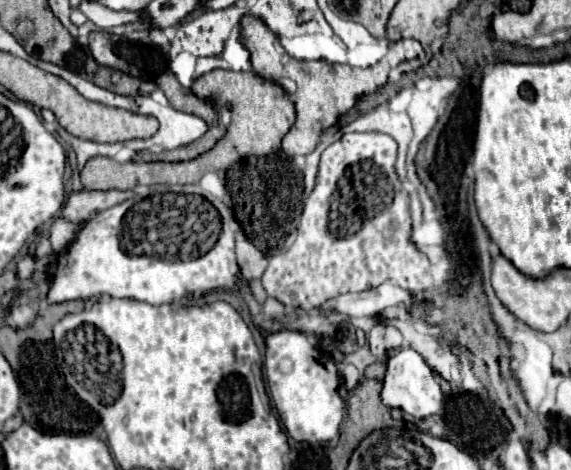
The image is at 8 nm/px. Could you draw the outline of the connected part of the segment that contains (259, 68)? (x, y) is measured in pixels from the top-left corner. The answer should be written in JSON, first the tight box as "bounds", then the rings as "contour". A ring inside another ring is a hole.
{"bounds":[240,16,418,156],"contour":[[[244,16],[240,20],[240,26],[242,26],[240,42],[250,50],[252,72],[262,78],[268,78],[268,80],[290,78],[296,82],[296,92],[290,94],[290,98],[296,106],[296,122],[288,130],[288,134],[282,138],[282,152],[288,156],[310,154],[320,140],[320,134],[326,128],[330,128],[332,124],[336,124],[338,116],[346,114],[360,96],[372,94],[372,92],[376,92],[376,88],[386,84],[390,68],[398,66],[402,60],[410,60],[410,58],[418,56],[416,40],[402,38],[402,40],[394,42],[392,50],[382,58],[382,62],[378,62],[372,68],[350,68],[350,66],[340,66],[340,64],[332,66],[326,62],[300,62],[284,52],[282,44],[278,44],[278,38],[274,36],[274,32],[270,32],[270,28],[266,28],[266,24],[262,24],[262,20],[258,20],[254,16]]]}

